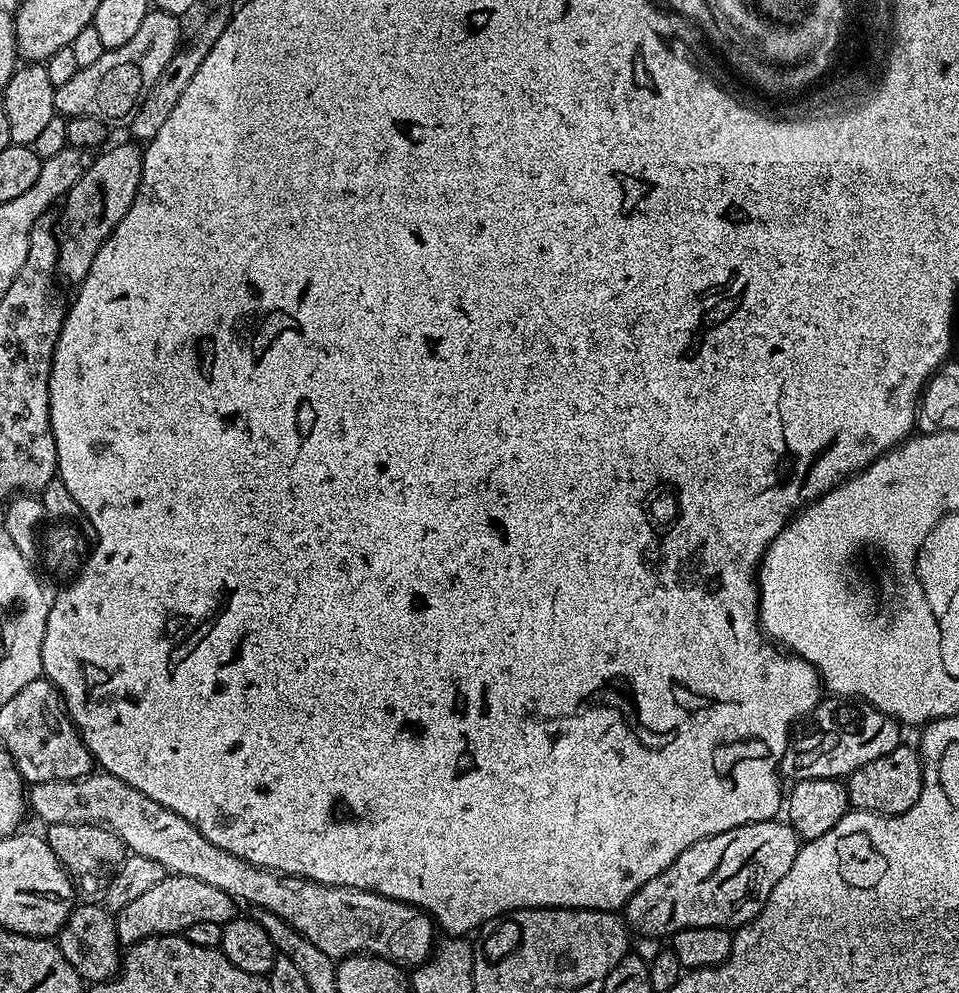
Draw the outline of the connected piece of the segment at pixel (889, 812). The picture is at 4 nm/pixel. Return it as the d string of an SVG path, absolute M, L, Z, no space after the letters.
M898 746L890 750L890 754L882 754L882 758L874 758L874 762L866 762L852 775L847 777L848 802L853 809L861 812L876 812L879 816L897 816L914 802L922 794L922 778L924 767L920 761L920 753L915 747L904 748Z

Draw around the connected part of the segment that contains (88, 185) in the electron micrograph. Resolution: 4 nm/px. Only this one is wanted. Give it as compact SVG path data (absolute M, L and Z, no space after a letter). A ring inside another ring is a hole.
M132 144L105 147L99 153L101 156L93 159L86 174L82 174L82 178L78 178L76 185L63 197L64 213L60 216L56 249L56 270L61 281L69 280L72 286L81 284L106 238L110 238L118 222L126 218L136 197L144 165L143 151Z

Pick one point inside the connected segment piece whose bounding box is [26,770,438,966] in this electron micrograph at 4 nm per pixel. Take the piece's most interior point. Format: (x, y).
(342, 922)

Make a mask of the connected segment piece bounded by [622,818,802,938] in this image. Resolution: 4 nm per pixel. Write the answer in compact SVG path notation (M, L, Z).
M780 818L743 824L734 830L702 838L694 842L694 846L682 850L682 854L678 854L669 868L650 878L650 882L646 882L630 897L622 912L623 919L629 929L637 928L644 936L664 938L671 937L673 932L681 932L684 928L735 930L741 924L751 924L752 919L762 910L766 898L770 898L770 890L778 886L778 878L782 878L782 874L786 874L786 870L794 866L794 858L801 843L792 825Z

